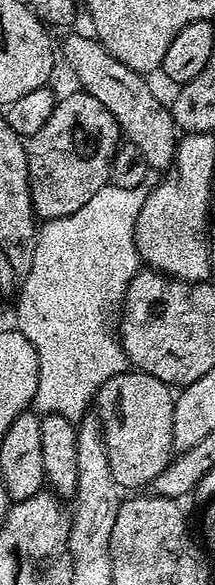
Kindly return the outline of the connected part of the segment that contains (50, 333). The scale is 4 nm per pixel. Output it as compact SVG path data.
M107 185L99 188L79 212L71 216L50 218L40 223L35 244L35 261L31 272L20 283L17 298L16 329L21 331L37 353L39 360L39 384L35 388L31 406L38 415L58 414L67 416L77 424L86 416L85 405L94 401L97 389L111 376L126 373L130 369L129 357L121 347L115 331L119 326L119 311L125 293L139 269L139 255L135 228L139 212L149 196L144 185L137 188L119 188Z

